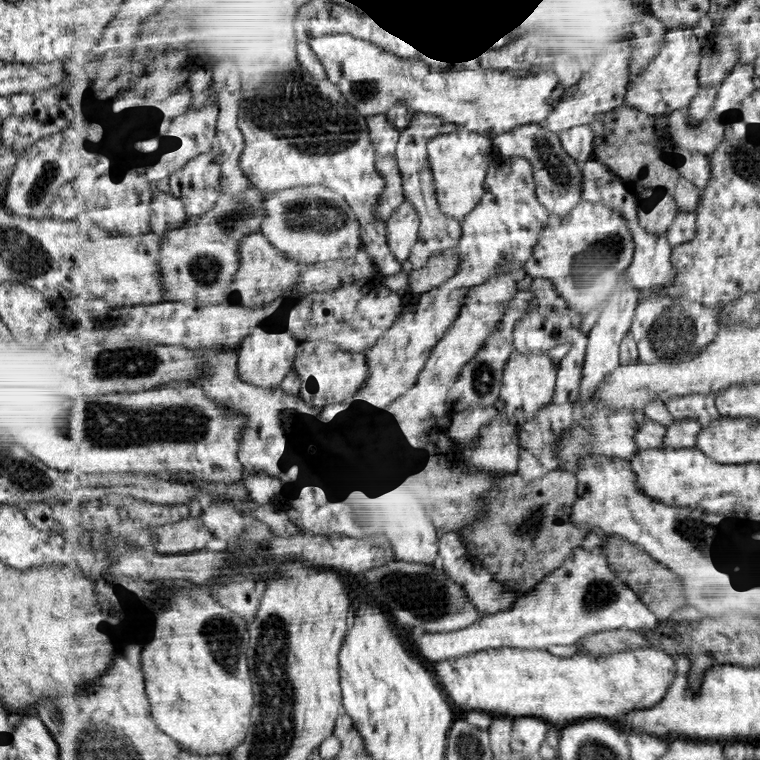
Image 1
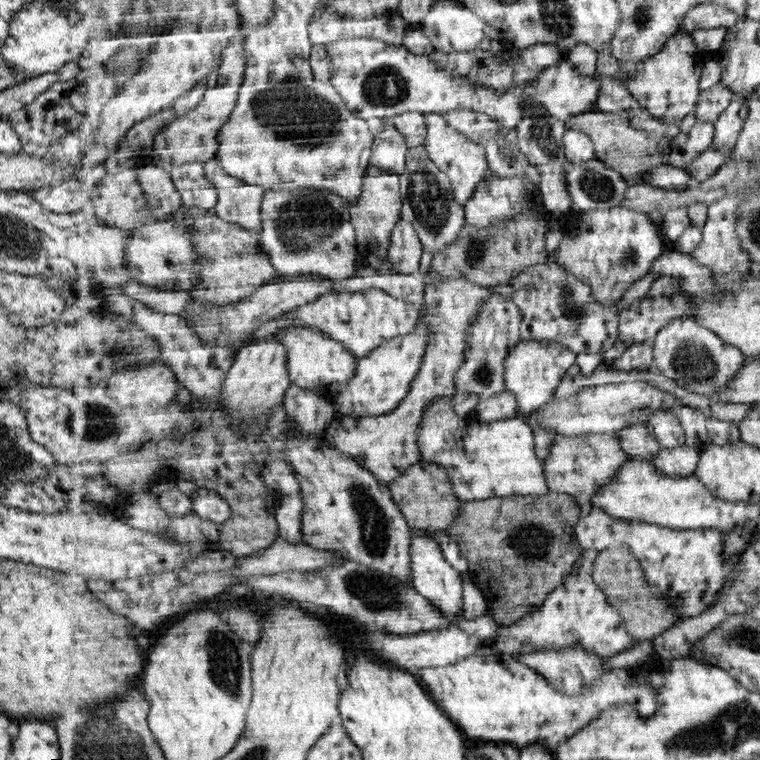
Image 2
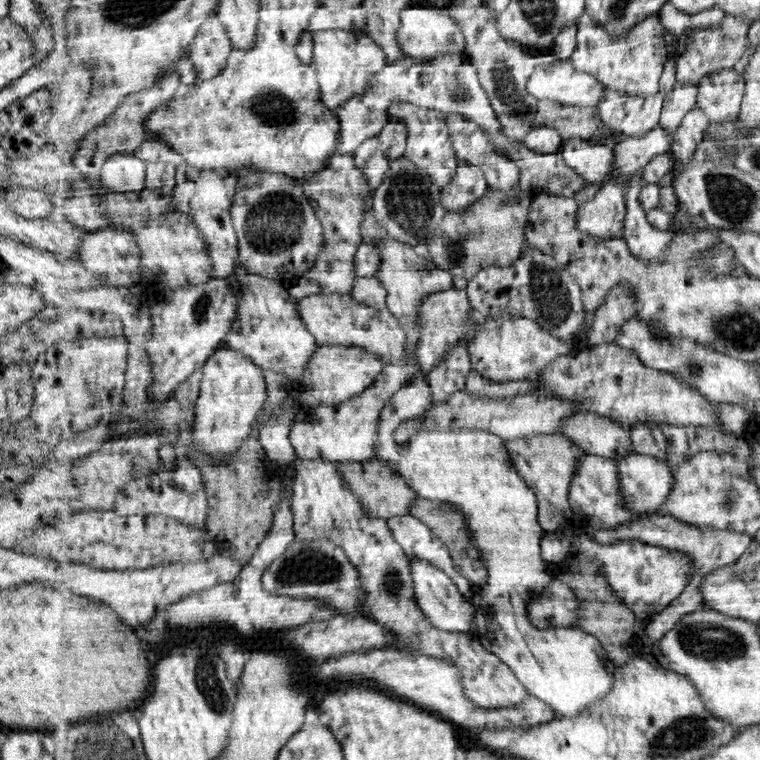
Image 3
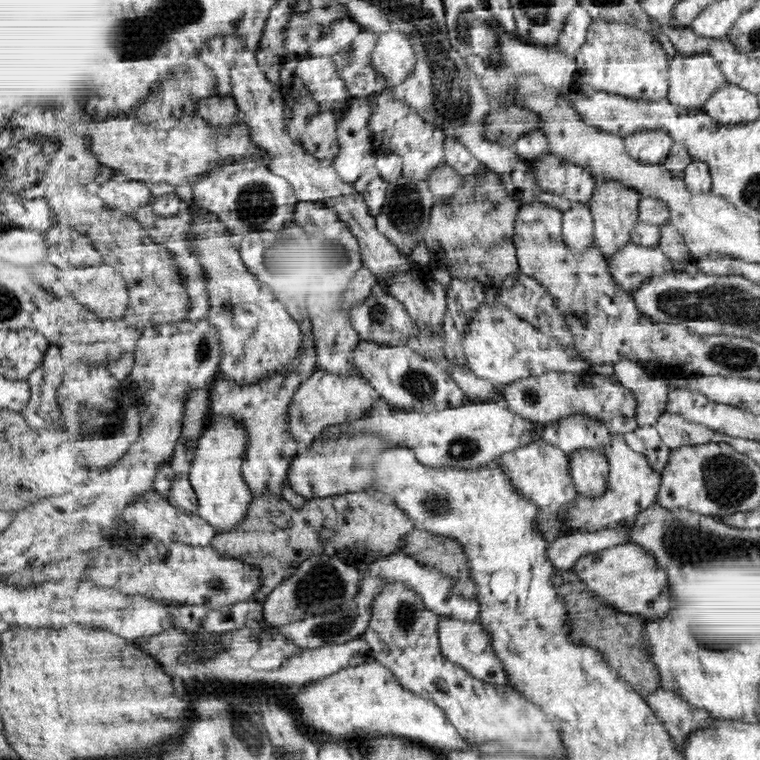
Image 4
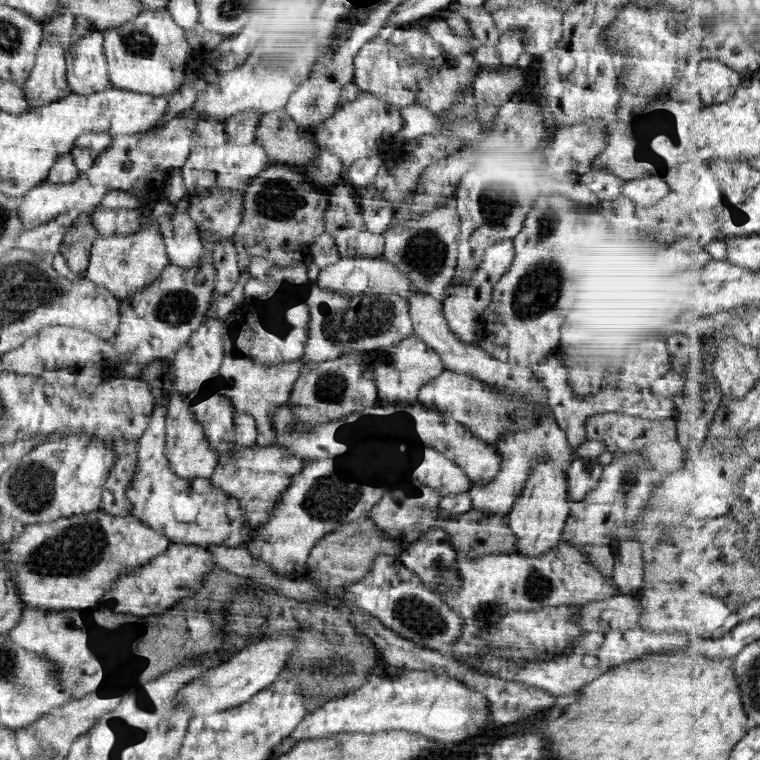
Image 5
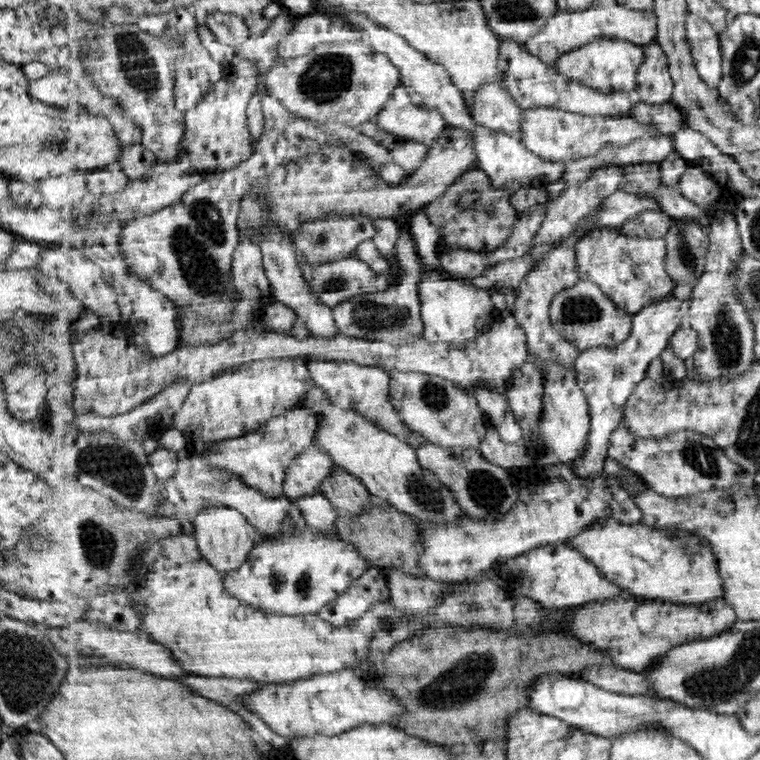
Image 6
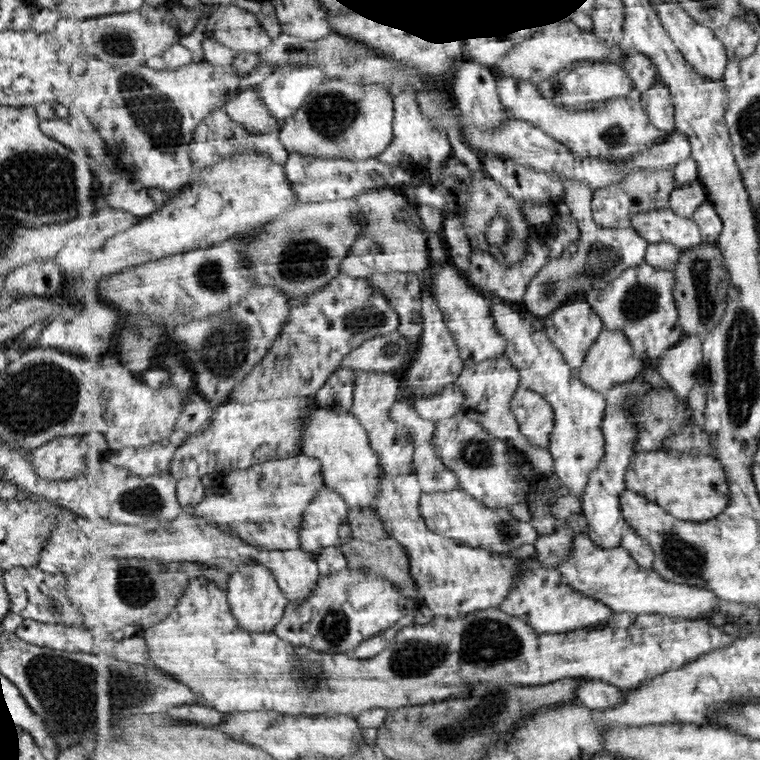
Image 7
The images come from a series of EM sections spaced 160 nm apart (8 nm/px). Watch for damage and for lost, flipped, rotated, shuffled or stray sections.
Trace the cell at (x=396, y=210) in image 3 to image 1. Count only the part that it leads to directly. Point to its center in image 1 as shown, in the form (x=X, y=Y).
(x=438, y=232)

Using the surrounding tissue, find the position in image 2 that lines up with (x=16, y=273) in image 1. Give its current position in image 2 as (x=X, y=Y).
(x=16, y=257)

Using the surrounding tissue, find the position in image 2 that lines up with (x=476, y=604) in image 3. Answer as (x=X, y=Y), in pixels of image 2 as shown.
(x=493, y=616)

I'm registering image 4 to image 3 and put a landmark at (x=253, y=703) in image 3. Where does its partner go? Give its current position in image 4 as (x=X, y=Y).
(x=277, y=721)

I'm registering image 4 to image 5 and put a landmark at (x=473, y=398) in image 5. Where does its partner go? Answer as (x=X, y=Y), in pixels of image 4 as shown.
(x=288, y=401)

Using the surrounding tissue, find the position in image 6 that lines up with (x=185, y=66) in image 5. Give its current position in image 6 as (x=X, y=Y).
(x=576, y=75)

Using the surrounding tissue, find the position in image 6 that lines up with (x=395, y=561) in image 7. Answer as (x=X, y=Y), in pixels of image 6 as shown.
(x=373, y=517)

